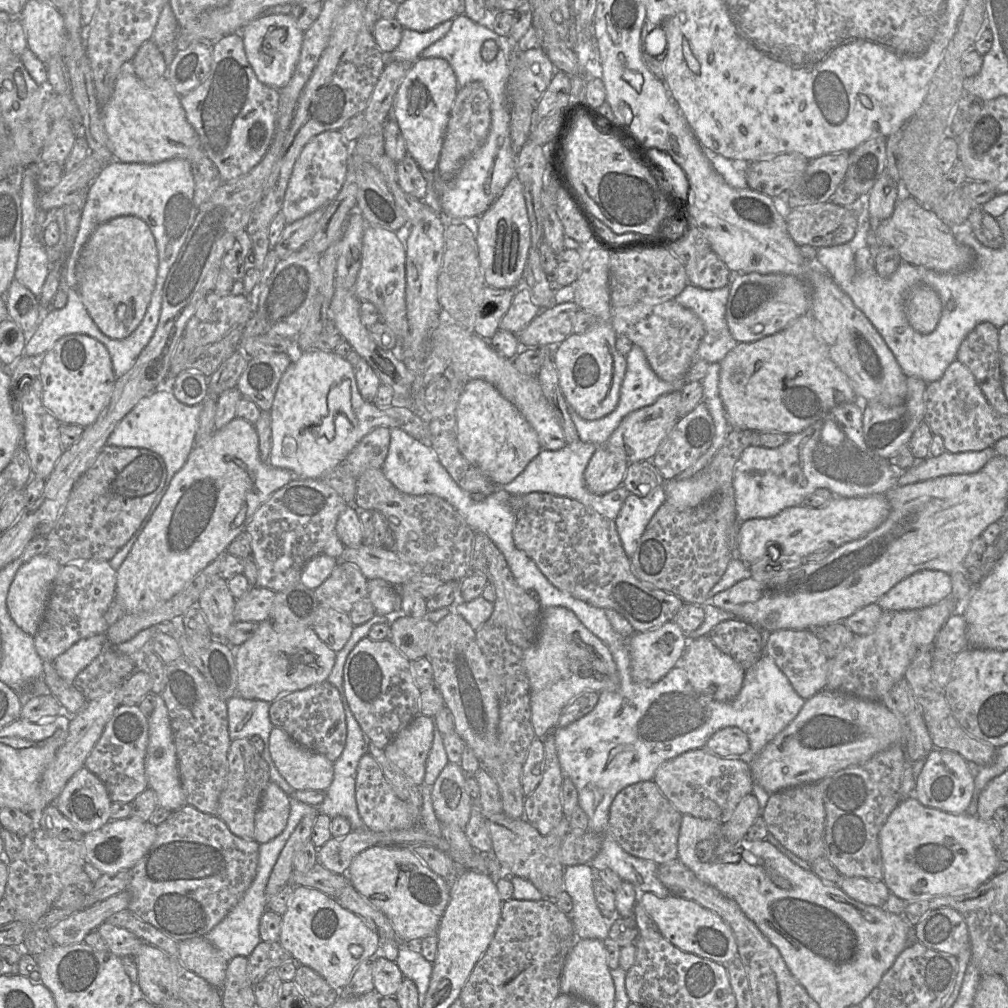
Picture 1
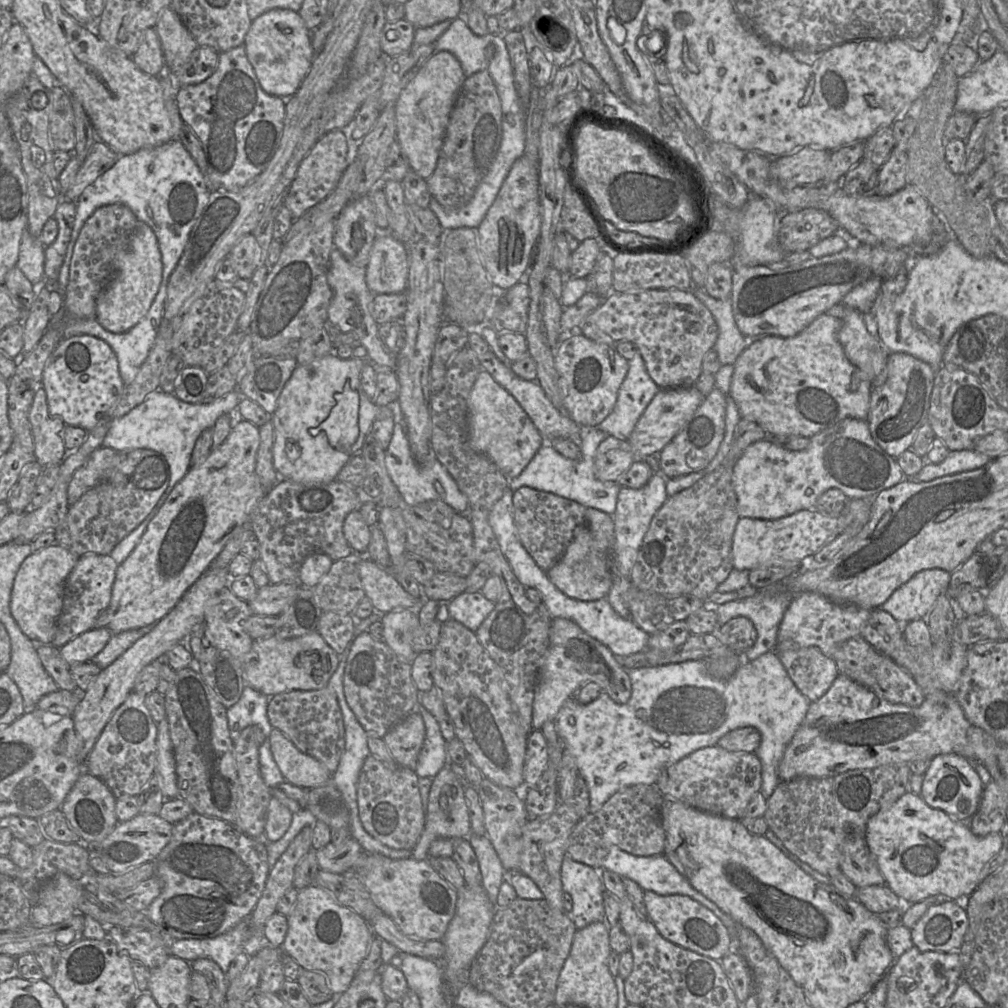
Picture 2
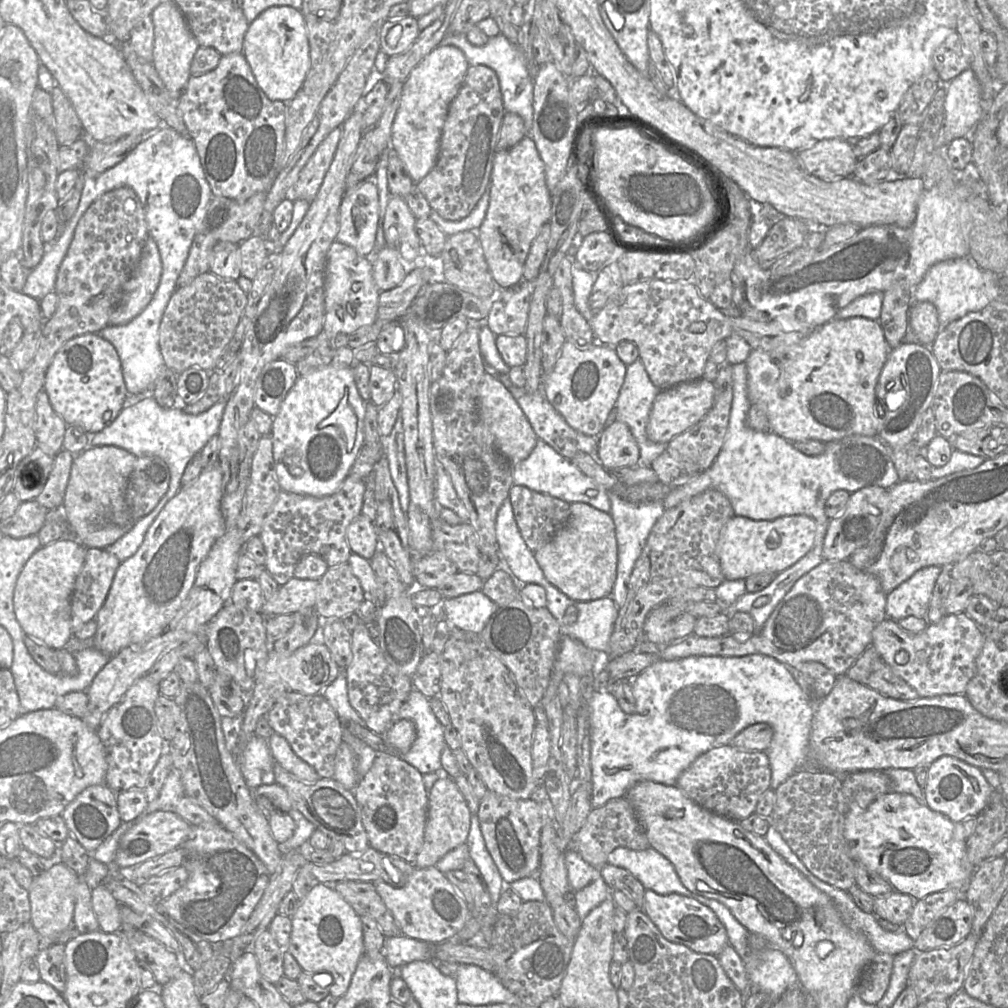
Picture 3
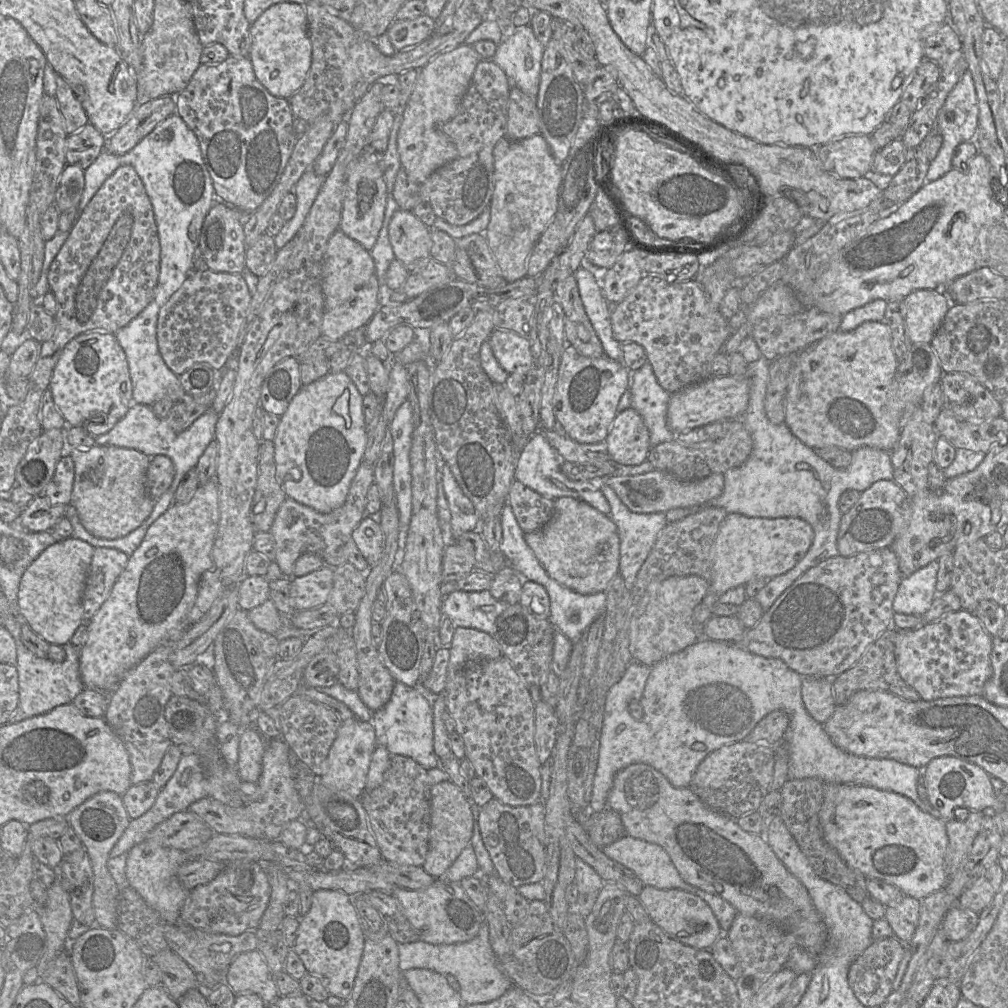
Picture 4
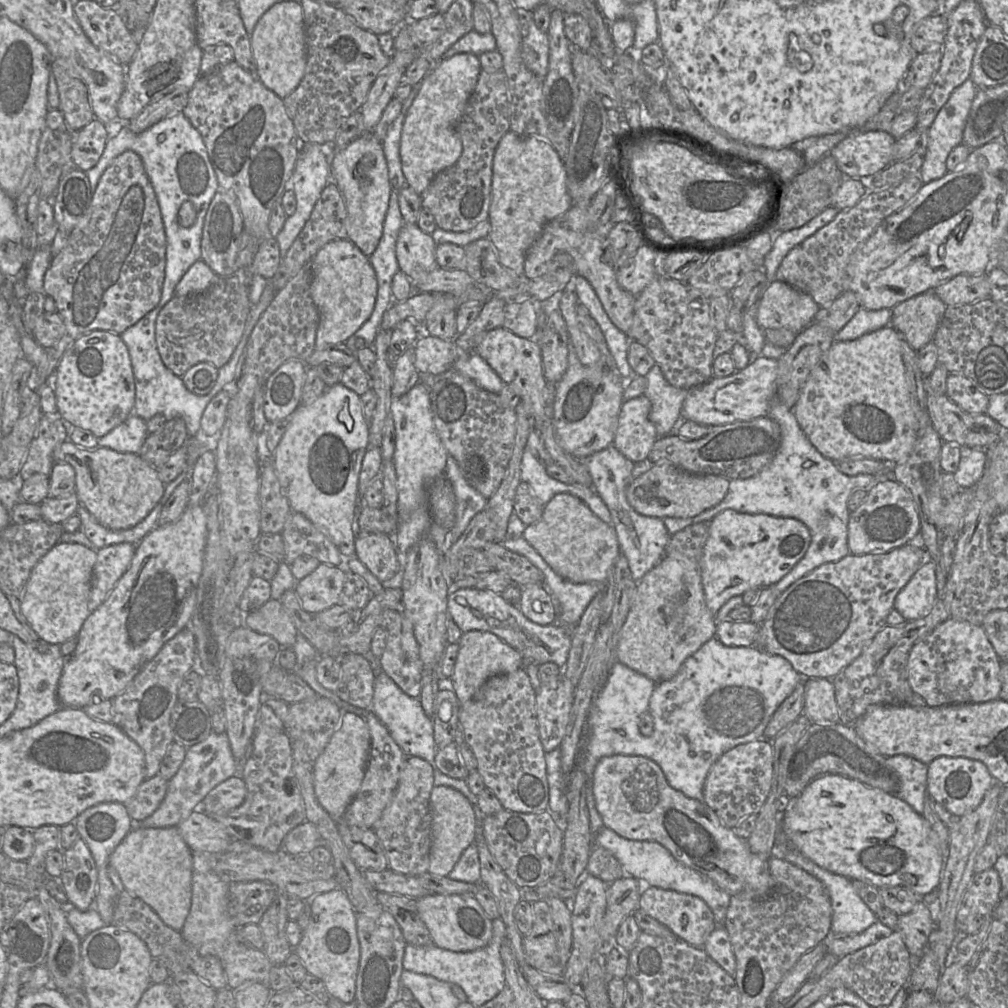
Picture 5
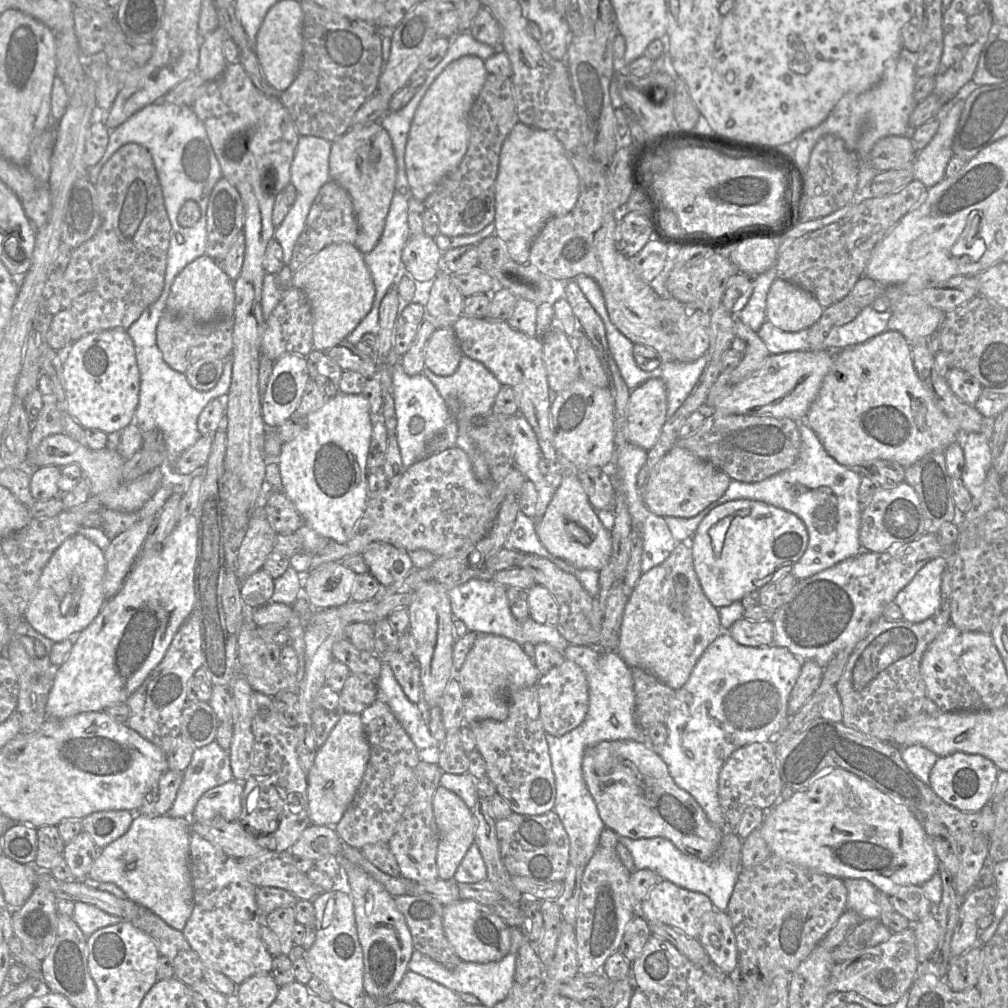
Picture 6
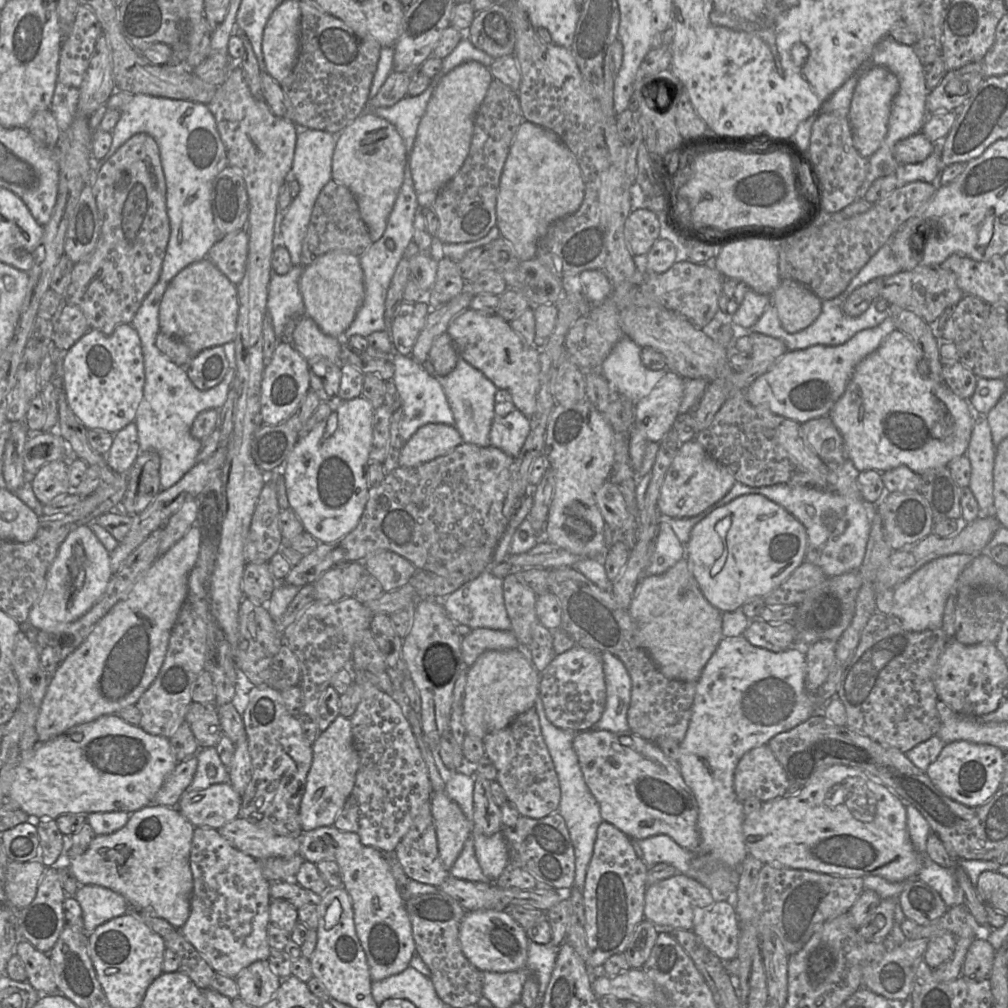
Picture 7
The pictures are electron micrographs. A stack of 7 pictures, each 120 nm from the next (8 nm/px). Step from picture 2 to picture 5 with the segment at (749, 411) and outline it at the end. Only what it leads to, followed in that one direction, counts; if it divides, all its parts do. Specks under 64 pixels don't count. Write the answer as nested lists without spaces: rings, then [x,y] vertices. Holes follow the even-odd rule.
[[[889,323],[854,340],[834,341],[809,373],[793,412],[812,445],[830,460],[867,457],[889,464],[905,460],[916,442],[919,422],[907,384],[899,332]]]

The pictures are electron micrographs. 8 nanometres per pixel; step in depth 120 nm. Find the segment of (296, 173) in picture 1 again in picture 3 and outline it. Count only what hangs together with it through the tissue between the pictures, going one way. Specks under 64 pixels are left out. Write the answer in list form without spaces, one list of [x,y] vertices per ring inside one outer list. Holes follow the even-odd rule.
[[[337,127],[321,142],[301,170],[287,198],[293,202],[295,199],[311,202],[315,198],[335,156],[341,135],[342,127]]]

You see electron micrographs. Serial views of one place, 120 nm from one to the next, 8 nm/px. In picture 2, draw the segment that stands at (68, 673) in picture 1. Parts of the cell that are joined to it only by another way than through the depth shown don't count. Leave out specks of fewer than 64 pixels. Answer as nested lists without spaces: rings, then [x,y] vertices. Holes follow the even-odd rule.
[[[107,627],[92,628],[63,645],[61,656],[69,666],[91,661],[105,647],[111,634]]]

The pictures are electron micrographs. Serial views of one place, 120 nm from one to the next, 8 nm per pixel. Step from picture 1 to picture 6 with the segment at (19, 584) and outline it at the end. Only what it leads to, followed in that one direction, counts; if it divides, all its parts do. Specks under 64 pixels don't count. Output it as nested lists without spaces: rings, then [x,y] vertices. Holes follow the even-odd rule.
[[[81,534],[66,539],[53,553],[42,570],[35,593],[25,613],[25,621],[39,634],[54,643],[73,639],[96,618],[107,602],[103,595],[103,579],[106,572],[104,552]]]

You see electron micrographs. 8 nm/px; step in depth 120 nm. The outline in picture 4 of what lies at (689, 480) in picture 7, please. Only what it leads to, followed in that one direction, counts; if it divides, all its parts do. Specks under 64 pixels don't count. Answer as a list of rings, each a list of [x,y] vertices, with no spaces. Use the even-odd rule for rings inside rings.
[[[653,469],[638,475],[613,474],[601,478],[602,484],[611,487],[619,499],[634,513],[666,513],[674,508],[698,506],[719,497],[724,489],[724,475],[711,474],[695,481],[682,481],[673,475]]]

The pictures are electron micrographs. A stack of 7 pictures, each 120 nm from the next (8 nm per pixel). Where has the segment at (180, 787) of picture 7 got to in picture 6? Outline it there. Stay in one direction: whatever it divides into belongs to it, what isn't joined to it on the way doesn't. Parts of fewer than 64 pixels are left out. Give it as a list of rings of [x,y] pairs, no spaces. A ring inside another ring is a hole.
[[[167,769],[151,791],[144,795],[141,806],[134,814],[147,817],[165,815],[175,801],[182,780],[182,771]]]

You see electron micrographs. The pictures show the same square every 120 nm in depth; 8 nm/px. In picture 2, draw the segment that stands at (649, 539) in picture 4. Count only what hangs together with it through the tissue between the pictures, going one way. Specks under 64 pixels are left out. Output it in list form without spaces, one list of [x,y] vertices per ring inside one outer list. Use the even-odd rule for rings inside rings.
[[[656,472],[643,487],[638,489],[621,487],[618,493],[616,510],[612,516],[615,525],[615,540],[611,553],[613,584],[607,595],[607,600],[613,610],[624,619],[630,618],[630,612],[625,605],[625,592],[630,586],[632,568],[652,518],[668,499],[666,482],[667,479],[660,472]]]

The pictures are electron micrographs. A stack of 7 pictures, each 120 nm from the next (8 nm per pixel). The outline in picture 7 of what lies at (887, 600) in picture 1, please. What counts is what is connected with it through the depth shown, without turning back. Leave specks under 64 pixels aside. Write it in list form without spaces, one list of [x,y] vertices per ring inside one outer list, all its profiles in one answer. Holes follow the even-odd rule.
[[[952,554],[936,558],[909,576],[905,581],[897,585],[893,590],[893,607],[891,615],[897,618],[901,626],[911,632],[922,632],[925,630],[942,628],[943,613],[947,598],[955,582],[963,569],[976,557],[972,554]]]

